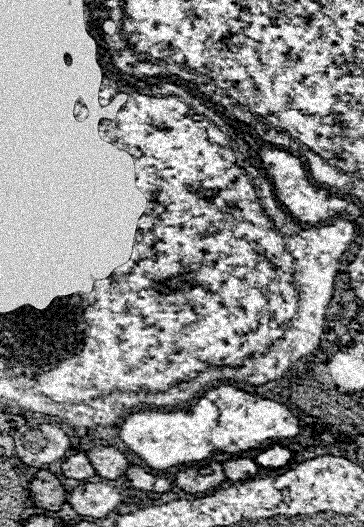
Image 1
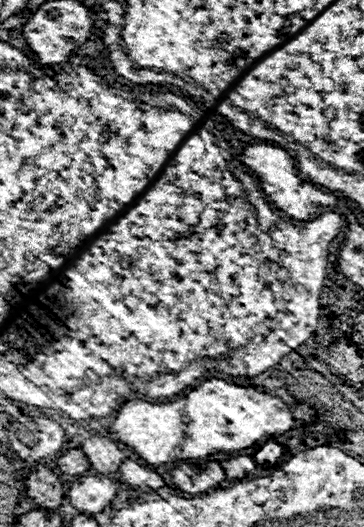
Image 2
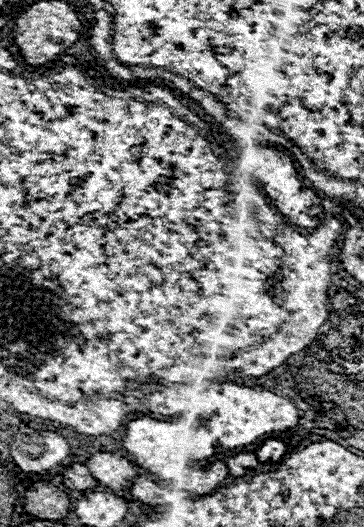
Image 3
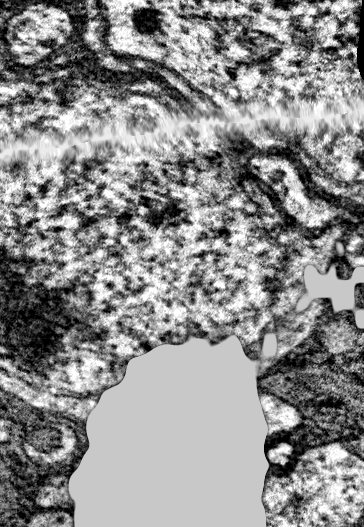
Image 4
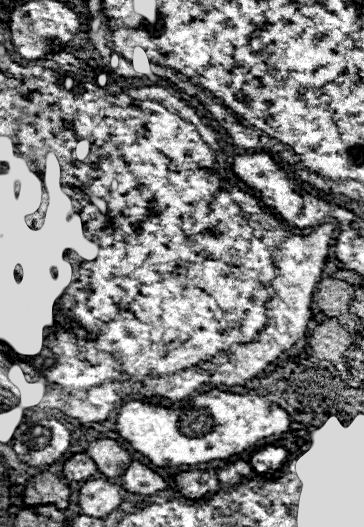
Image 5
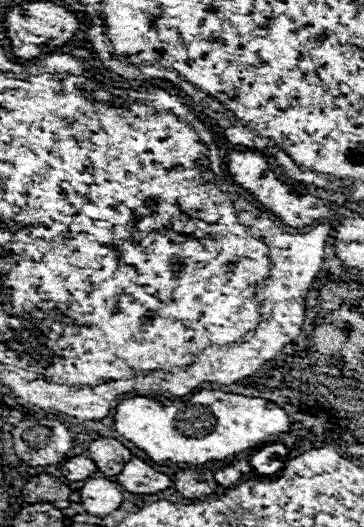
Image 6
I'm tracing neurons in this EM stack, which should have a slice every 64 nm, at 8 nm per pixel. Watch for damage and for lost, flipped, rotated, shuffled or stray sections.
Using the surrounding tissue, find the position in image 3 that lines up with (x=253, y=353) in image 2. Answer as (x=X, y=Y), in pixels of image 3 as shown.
(x=262, y=356)

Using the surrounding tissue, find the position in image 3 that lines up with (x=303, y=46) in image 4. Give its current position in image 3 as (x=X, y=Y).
(x=307, y=38)

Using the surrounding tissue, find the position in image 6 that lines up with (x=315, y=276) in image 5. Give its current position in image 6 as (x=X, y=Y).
(x=315, y=276)

